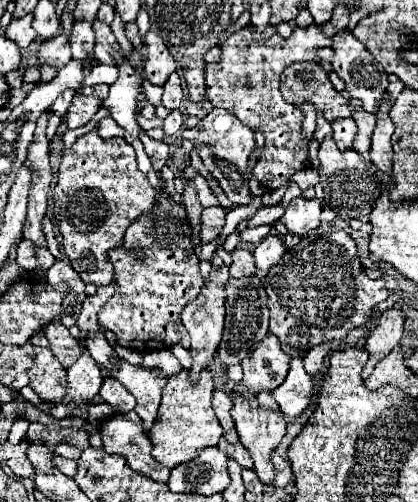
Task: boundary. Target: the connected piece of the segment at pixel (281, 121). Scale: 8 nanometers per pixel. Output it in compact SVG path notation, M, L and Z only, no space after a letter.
M310 25L308 29L296 27L288 39L276 33L270 39L260 41L252 39L250 29L244 27L232 33L222 43L222 61L216 65L206 65L206 95L210 103L214 107L228 109L244 125L258 127L264 131L266 145L262 151L262 159L256 163L252 173L270 191L284 185L298 169L308 167L310 161L308 143L306 139L302 139L304 115L296 105L282 99L282 93L278 89L280 73L294 61L320 63L316 51L326 43L332 43L332 39L328 39L318 29L318 25Z

